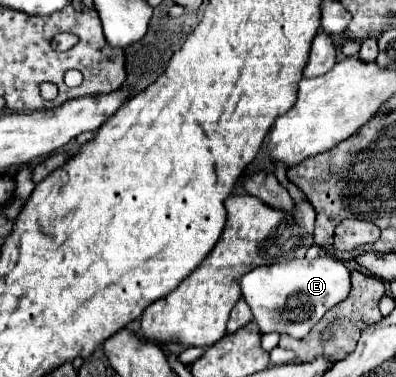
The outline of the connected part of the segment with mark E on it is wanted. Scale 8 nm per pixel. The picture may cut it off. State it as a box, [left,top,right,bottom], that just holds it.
[239,255,351,339]

